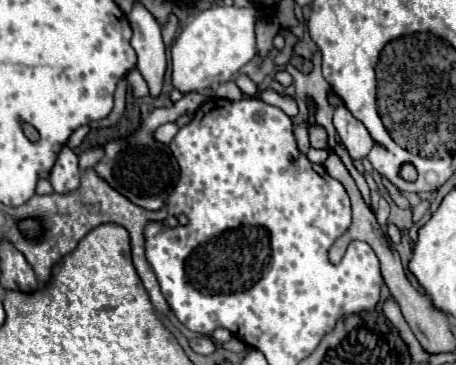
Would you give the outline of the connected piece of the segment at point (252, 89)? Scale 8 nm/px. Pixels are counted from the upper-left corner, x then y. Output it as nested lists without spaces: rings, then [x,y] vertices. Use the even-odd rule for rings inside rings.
[[[239,75],[235,83],[237,83],[237,87],[239,87],[243,93],[247,93],[249,97],[255,97],[257,91],[259,91],[259,87],[257,87],[249,77],[245,77],[245,75]]]

